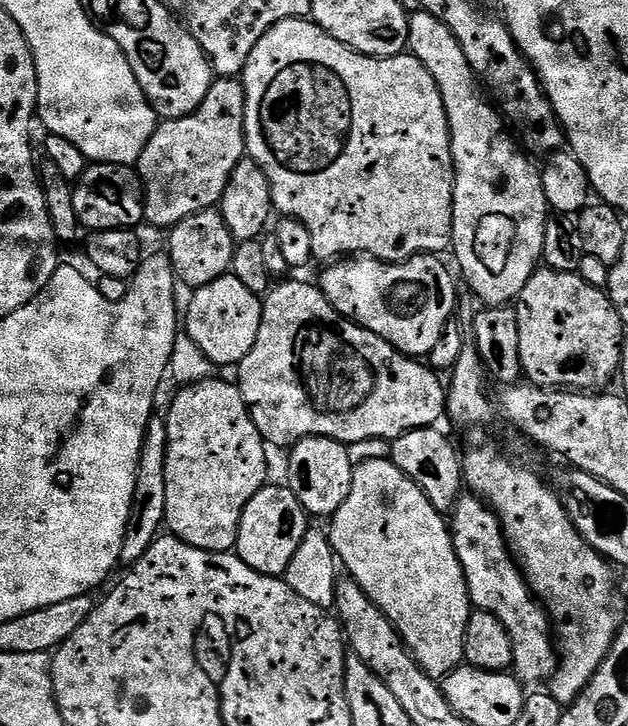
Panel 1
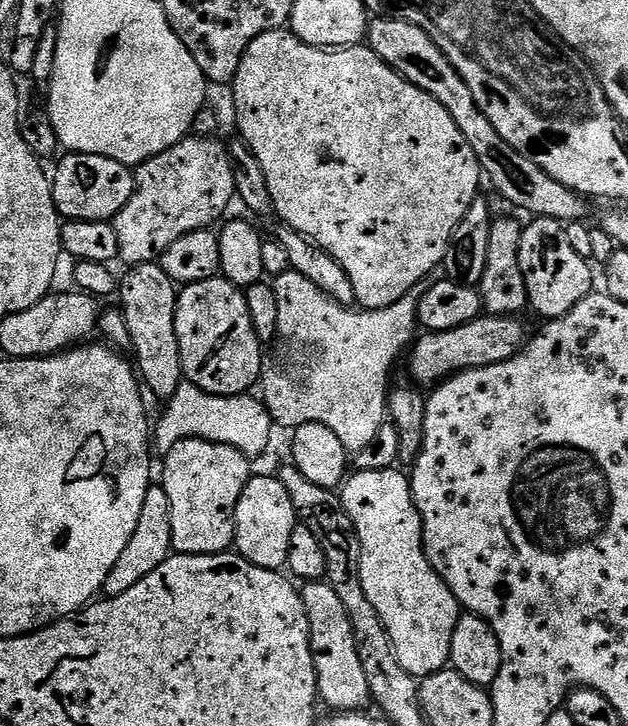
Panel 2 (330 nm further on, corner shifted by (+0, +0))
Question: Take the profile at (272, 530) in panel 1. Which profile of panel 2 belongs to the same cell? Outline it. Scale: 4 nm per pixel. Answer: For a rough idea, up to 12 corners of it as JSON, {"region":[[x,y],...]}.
{"region":[[253,475],[238,498],[235,551],[283,569],[297,523],[275,475]]}

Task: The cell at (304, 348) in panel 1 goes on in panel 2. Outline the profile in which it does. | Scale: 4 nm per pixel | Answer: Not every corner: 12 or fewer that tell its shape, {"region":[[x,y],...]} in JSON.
{"region":[[481,314],[454,330],[428,332],[408,368],[435,386],[467,368],[513,360],[524,328]]}

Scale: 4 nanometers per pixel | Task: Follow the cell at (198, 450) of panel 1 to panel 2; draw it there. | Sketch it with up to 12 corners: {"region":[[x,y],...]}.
{"region":[[191,439],[164,461],[173,553],[236,538],[254,472],[234,446]]}

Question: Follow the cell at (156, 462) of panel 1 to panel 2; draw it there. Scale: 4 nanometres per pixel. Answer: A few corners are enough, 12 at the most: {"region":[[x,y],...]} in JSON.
{"region":[[159,263],[118,280],[143,387],[164,402],[185,383],[178,285]]}

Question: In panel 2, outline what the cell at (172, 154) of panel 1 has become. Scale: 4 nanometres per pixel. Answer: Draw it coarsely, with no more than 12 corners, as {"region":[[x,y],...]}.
{"region":[[193,135],[135,169],[119,257],[151,264],[237,199],[229,149]]}

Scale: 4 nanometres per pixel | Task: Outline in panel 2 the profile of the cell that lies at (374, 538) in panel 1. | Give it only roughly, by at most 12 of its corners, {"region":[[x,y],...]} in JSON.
{"region":[[409,477],[338,495],[402,670],[449,667],[462,605],[424,553]]}

